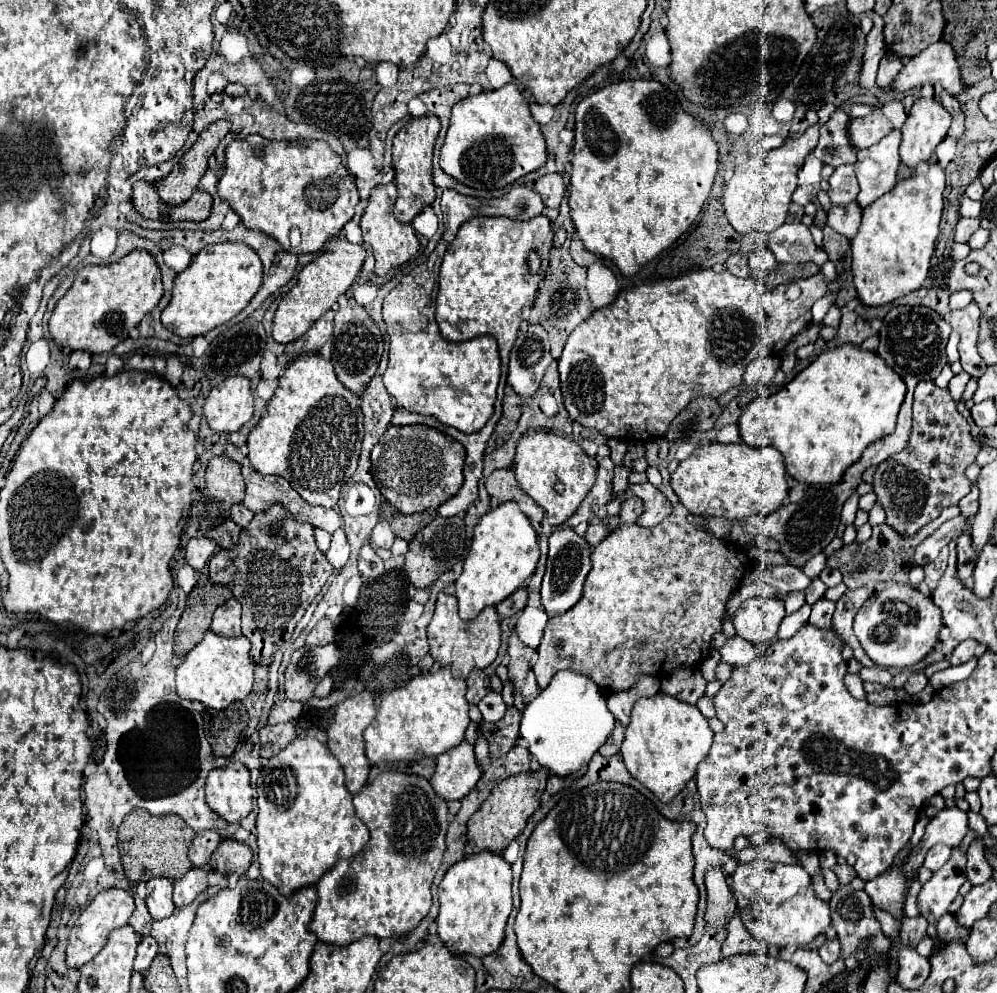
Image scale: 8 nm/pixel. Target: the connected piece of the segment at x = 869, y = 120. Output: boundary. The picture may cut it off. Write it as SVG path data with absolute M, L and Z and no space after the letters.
M875 109L871 115L861 119L851 119L849 123L849 135L851 143L857 149L867 149L885 135L893 131L893 123L881 113L881 109Z

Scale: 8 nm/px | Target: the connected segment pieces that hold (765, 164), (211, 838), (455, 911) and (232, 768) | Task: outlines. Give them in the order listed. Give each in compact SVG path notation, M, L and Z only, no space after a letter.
M813 125L801 137L791 139L769 153L751 155L745 163L735 167L735 173L727 181L727 187L721 199L725 207L725 217L729 219L735 231L771 233L773 229L785 223L791 195L797 189L797 173L803 167L805 157L815 149L817 139L819 139L819 125Z
M217 831L197 833L197 837L193 839L193 845L189 849L189 859L191 859L193 867L207 867L209 857L213 855L213 851L217 849L219 843L221 843L221 835Z
M483 851L479 855L471 855L465 857L461 861L457 861L443 877L443 881L439 883L439 917L437 917L437 925L439 925L439 939L445 943L445 947L453 953L453 955L475 955L475 957L485 957L491 955L499 949L503 937L505 937L505 925L507 919L511 915L511 865L497 853L489 853Z
M229 763L223 769L213 769L207 777L207 805L229 823L239 823L253 811L253 793L249 785L249 769L243 763Z

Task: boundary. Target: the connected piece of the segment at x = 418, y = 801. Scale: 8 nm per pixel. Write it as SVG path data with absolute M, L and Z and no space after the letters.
M385 771L353 797L353 805L357 809L357 817L367 825L371 839L357 855L339 861L317 883L319 903L311 921L311 933L315 933L321 943L329 945L349 945L365 935L385 939L413 931L429 913L431 883L445 851L445 833L449 825L447 803L435 795L427 779Z

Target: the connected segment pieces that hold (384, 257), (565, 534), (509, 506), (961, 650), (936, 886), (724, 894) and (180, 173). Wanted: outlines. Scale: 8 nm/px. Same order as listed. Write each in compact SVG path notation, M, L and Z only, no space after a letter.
M395 183L389 185L379 185L371 191L369 197L369 205L359 221L359 227L363 231L363 243L369 245L373 249L373 257L375 257L375 275L385 275L389 269L403 265L405 261L409 261L417 251L419 251L419 239L415 229L409 223L401 223L395 215L393 215L393 205L397 199L397 189Z
M559 527L549 537L549 559L541 587L541 605L549 617L569 611L583 595L583 583L591 571L591 547L571 527Z
M515 501L501 503L497 509L485 513L475 527L471 551L465 559L461 577L455 583L459 599L459 617L463 621L475 619L485 607L495 607L511 593L515 593L533 575L539 561L537 533Z
M963 641L963 643L959 643L957 647L955 647L955 651L953 651L953 655L951 655L951 665L961 665L961 663L967 663L973 655L975 655L975 647L977 647L979 643L977 641Z
M953 847L951 859L923 885L919 893L919 913L929 923L937 923L941 915L947 913L949 905L957 897L959 887L967 881L965 863L967 855L959 847Z
M709 869L705 877L707 885L707 909L705 909L705 923L713 927L725 927L731 919L731 891L727 885L727 877L717 871Z
M219 119L199 133L195 145L179 159L173 171L157 187L163 203L179 205L191 197L199 179L207 171L207 159L215 153L217 145L229 133L229 129L231 123L227 119Z

